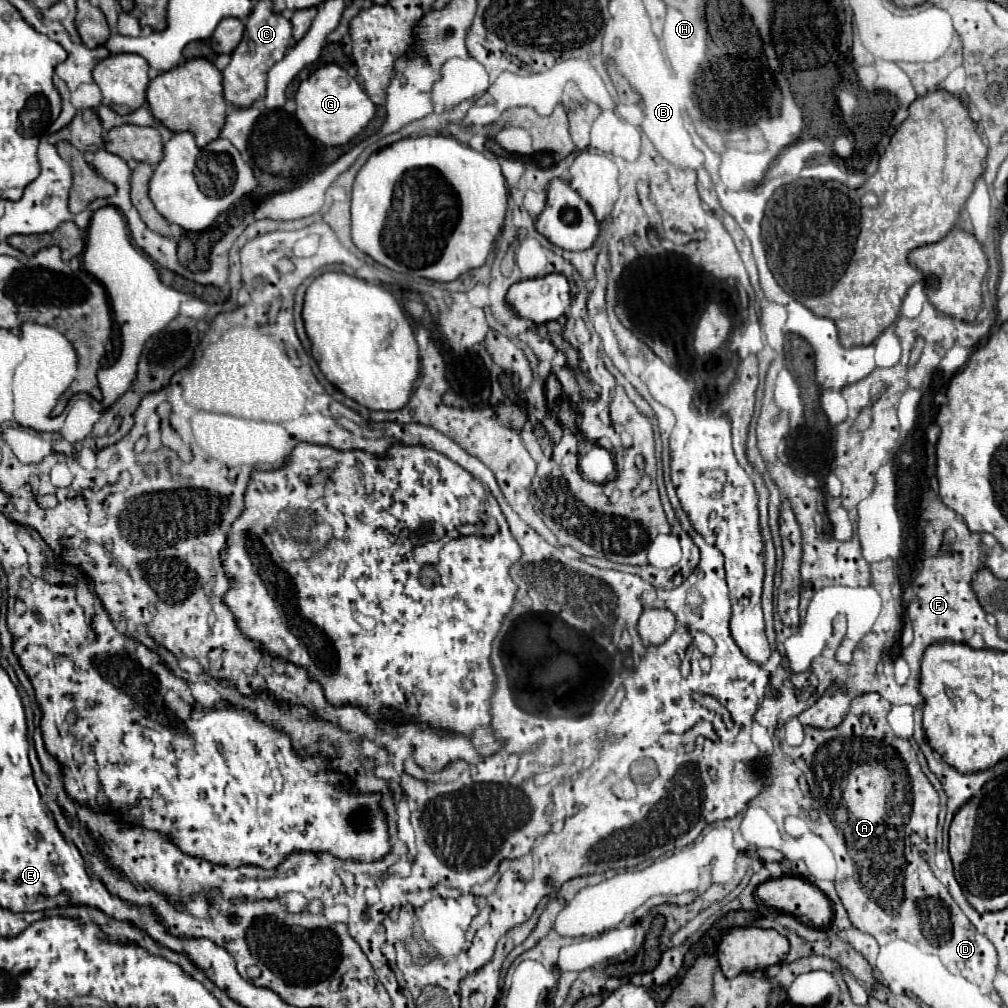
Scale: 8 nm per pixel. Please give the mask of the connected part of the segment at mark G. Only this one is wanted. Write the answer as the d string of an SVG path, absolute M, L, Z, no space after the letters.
M326 64L318 68L308 80L300 84L294 100L296 118L300 120L304 130L326 146L340 146L350 142L356 134L362 132L362 128L366 128L366 124L376 114L374 102L362 90L358 80L338 64Z

